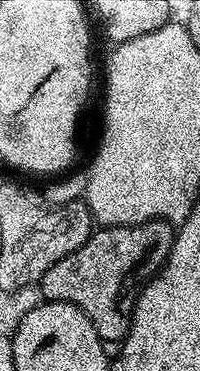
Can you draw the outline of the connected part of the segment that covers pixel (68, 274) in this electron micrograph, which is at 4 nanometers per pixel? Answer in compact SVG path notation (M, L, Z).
M153 218L151 222L141 222L135 226L107 226L95 229L89 240L80 248L76 248L76 252L56 260L56 264L52 264L48 272L44 272L40 283L41 297L48 302L67 302L80 308L80 312L84 312L84 316L92 320L92 328L96 328L103 343L121 343L130 330L130 317L134 314L138 291L162 269L174 243L175 233L175 227L160 218Z

